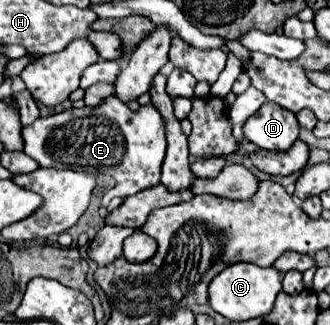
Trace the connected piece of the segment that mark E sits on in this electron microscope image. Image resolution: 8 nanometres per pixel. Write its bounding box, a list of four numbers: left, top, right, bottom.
[22,97,166,197]

